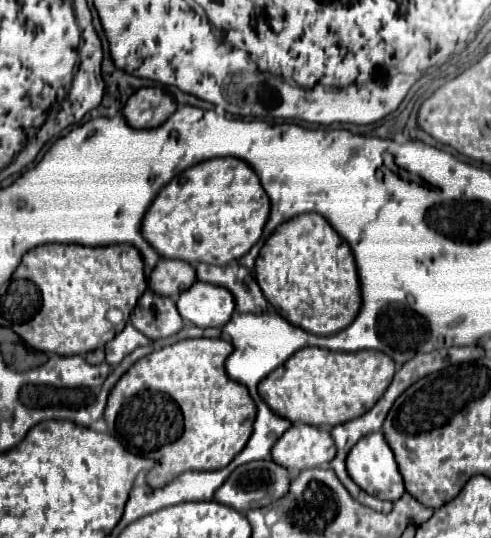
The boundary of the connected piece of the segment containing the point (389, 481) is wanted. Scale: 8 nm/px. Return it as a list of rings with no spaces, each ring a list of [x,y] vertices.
[[[380,431],[362,437],[352,447],[352,451],[346,457],[346,469],[348,469],[348,475],[352,477],[352,481],[356,481],[356,485],[360,485],[360,489],[364,489],[368,495],[374,495],[374,497],[380,497],[382,501],[392,501],[392,503],[404,495],[402,475],[398,473],[394,455]]]

